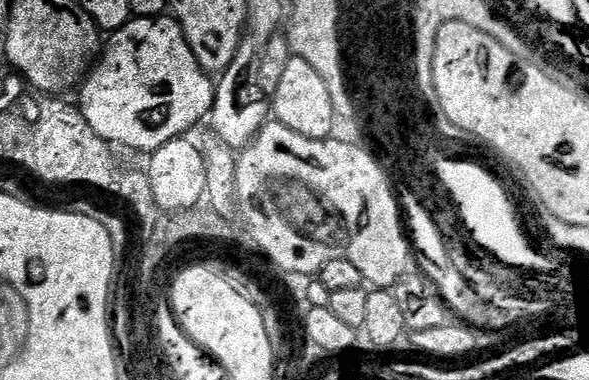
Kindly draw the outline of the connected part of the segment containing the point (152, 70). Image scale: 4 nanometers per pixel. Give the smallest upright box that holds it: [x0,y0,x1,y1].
[81,17,216,152]

